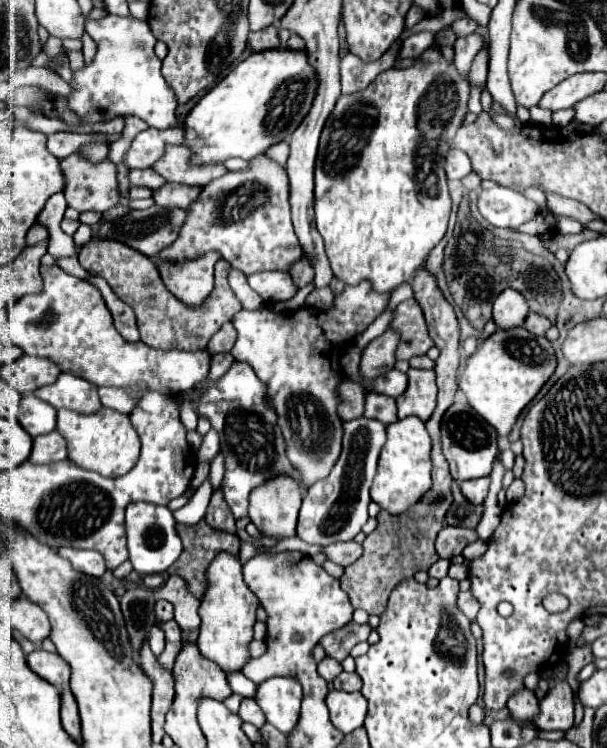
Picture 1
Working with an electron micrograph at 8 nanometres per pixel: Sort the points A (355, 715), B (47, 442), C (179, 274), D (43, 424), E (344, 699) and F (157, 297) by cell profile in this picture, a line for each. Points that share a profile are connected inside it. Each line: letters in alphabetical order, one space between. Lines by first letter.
A E
B
C
D
F

